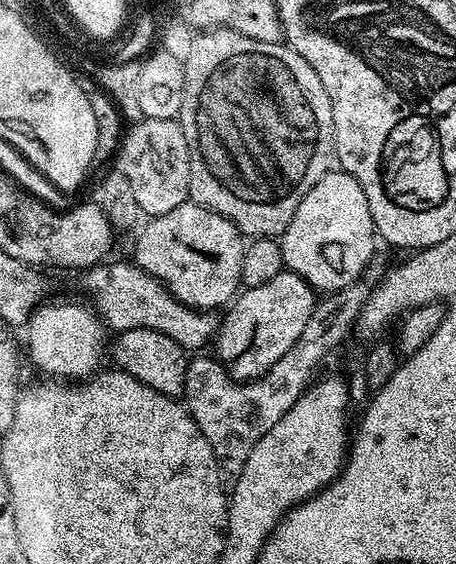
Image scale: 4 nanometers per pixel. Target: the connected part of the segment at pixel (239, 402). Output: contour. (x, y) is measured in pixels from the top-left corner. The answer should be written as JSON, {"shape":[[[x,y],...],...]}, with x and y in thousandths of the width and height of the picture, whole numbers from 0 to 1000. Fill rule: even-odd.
{"shape":[[[785,498],[757,509],[750,516],[715,521],[689,544],[682,569],[673,569],[664,590],[656,590],[656,605],[647,605],[647,612],[638,612],[638,619],[629,619],[629,626],[621,626],[621,633],[612,633],[612,640],[603,640],[603,647],[594,647],[594,654],[586,654],[586,661],[577,661],[566,672],[544,676],[511,672],[498,661],[498,654],[487,647],[482,637],[474,633],[456,637],[450,626],[414,637],[401,713],[436,754],[445,775],[454,775],[454,789],[463,789],[463,803],[471,803],[471,817],[485,830],[487,844],[518,846],[529,837],[550,796],[559,796],[559,782],[568,782],[568,775],[577,775],[577,768],[586,768],[586,761],[594,761],[594,754],[603,754],[603,746],[612,746],[612,739],[621,739],[621,732],[629,732],[629,725],[638,725],[638,718],[647,718],[647,711],[656,711],[656,704],[671,686],[689,677],[691,667],[697,663],[697,660],[693,661],[695,649],[765,592],[770,596],[776,592],[783,564],[805,534],[811,514],[811,504]]]}

